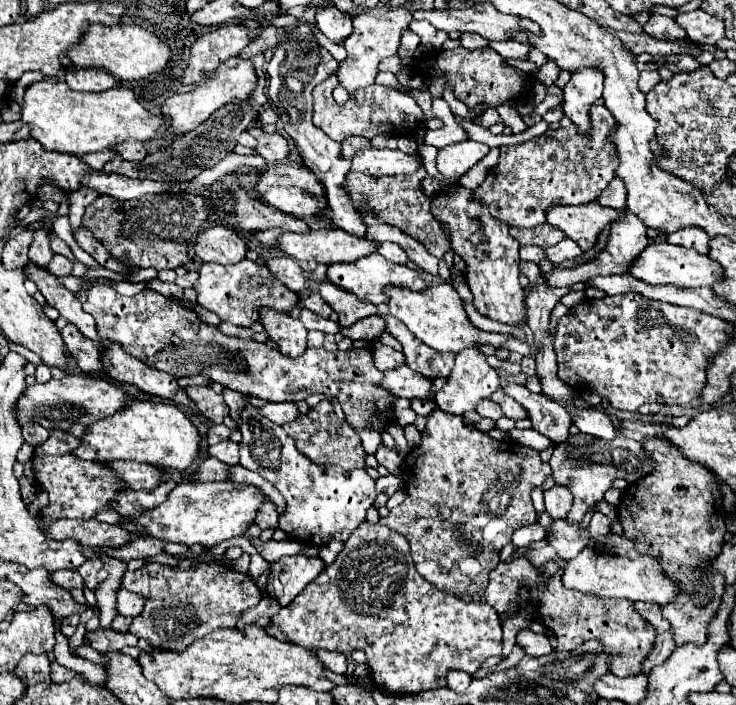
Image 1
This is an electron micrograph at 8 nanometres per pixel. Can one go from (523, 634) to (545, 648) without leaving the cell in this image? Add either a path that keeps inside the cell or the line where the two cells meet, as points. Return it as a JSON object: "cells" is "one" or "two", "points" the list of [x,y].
{"cells":"one","points":[[534,643]]}

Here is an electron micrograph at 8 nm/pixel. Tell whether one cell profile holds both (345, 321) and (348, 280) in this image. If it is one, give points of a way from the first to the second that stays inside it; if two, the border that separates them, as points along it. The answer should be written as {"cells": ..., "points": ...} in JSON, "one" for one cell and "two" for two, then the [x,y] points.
{"cells":"two","points":[[327,280],[332,285],[337,285],[340,289],[357,295],[358,299],[361,299],[363,302],[367,301],[376,306]]}

